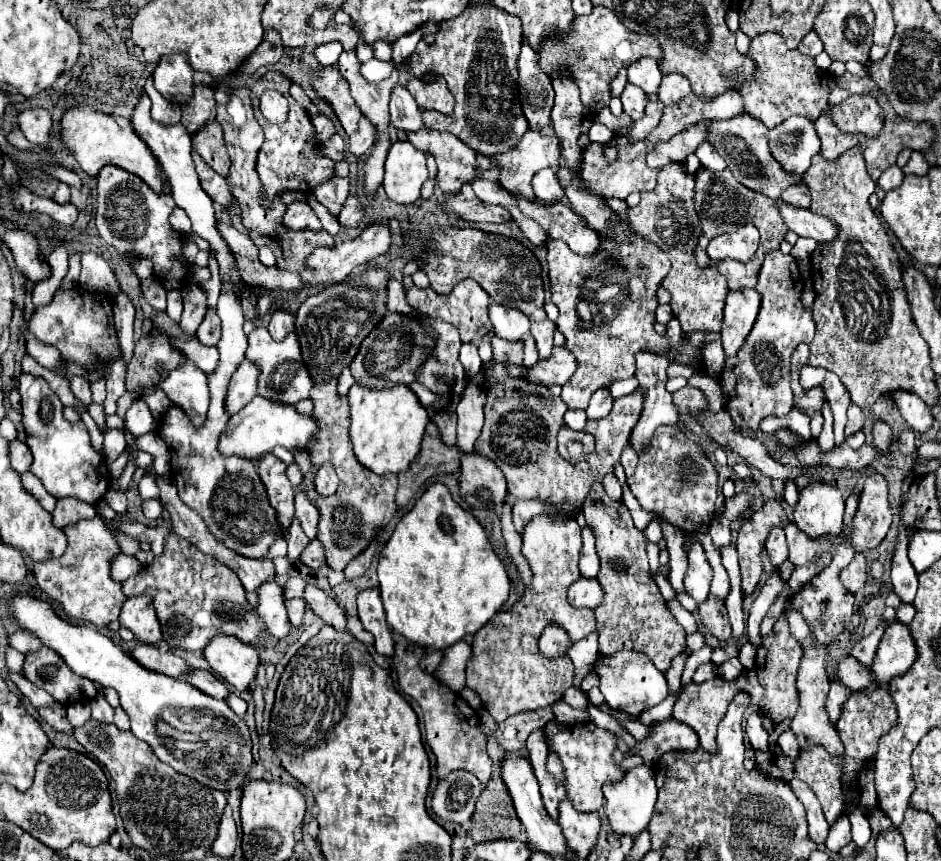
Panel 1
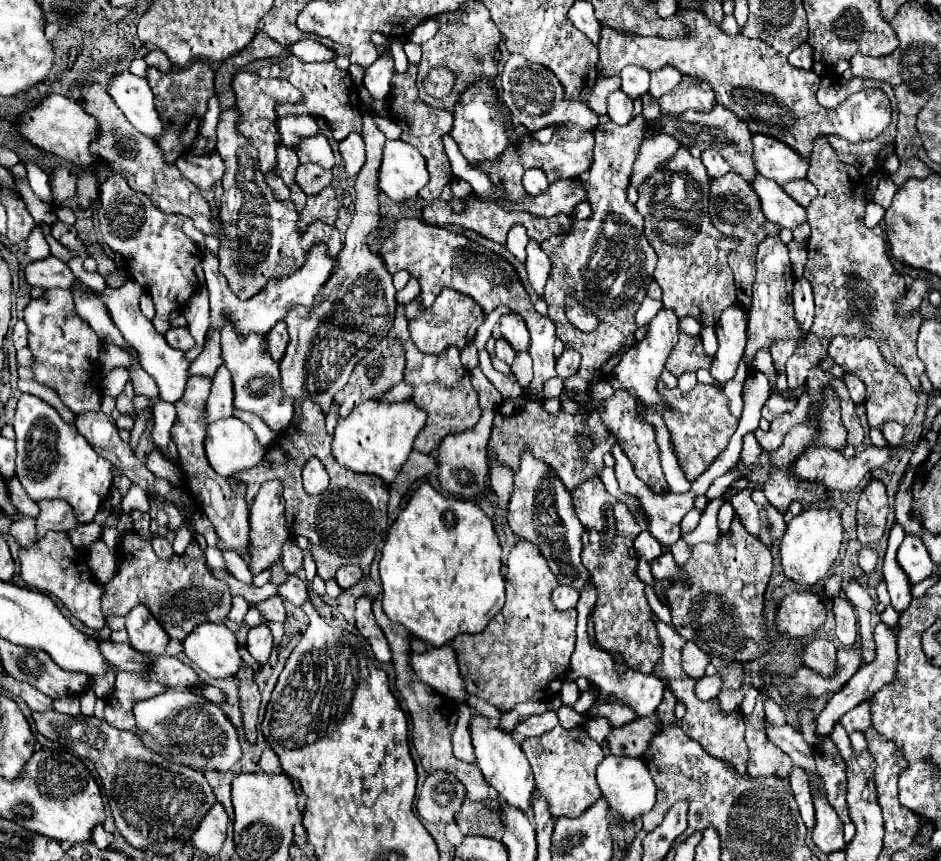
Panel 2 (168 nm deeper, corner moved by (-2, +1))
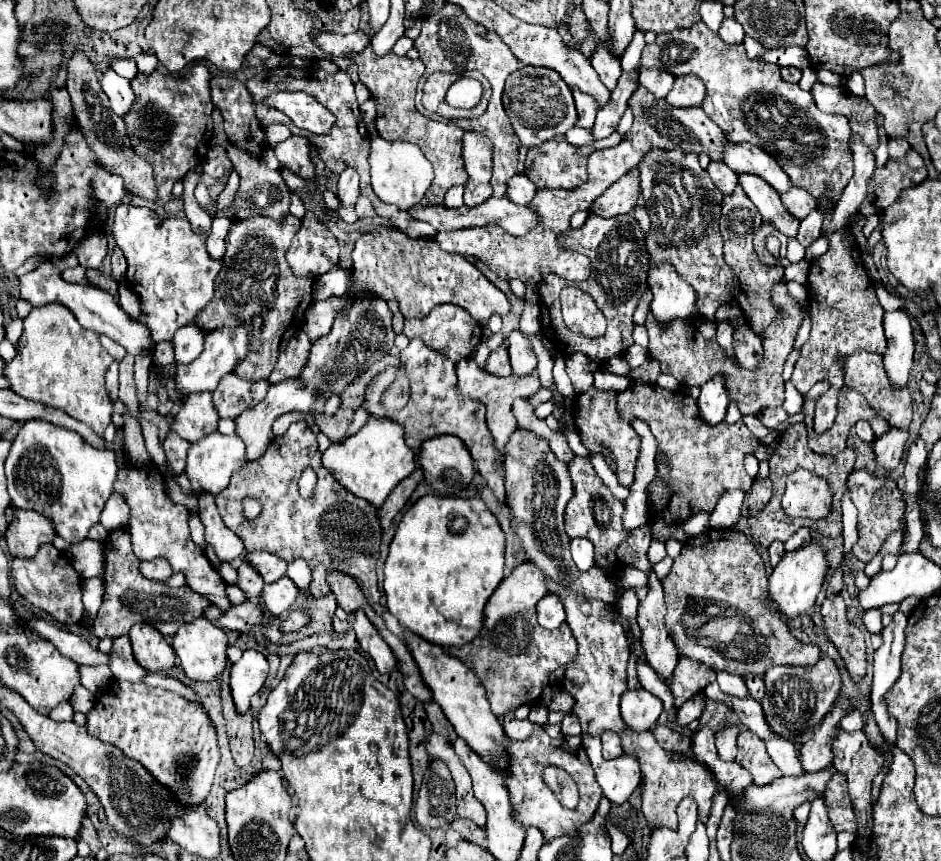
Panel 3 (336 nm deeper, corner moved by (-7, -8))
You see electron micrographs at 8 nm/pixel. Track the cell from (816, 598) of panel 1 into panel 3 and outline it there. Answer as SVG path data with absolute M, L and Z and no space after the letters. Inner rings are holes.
M749 730L741 732L737 738L737 764L751 772L757 786L771 784L773 780L781 778L781 770L775 766L771 756L765 750L763 740Z

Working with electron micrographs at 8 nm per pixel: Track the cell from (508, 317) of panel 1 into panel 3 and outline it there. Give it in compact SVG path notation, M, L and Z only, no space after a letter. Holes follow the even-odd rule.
M519 330L509 334L509 360L515 376L529 376L537 368L537 356L531 342Z

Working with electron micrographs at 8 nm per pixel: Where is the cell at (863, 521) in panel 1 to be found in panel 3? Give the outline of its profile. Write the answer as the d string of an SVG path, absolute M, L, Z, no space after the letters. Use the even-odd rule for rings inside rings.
M853 470L847 478L847 488L849 488L851 500L853 500L853 504L857 506L857 512L859 512L857 514L859 540L853 544L851 552L861 562L869 562L875 554L881 552L887 536L901 526L903 514L905 514L903 494L889 476L875 476L875 474L869 474L867 470Z

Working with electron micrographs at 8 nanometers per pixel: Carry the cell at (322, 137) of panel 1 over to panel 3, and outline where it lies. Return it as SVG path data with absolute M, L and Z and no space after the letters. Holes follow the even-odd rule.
M269 124L269 126L265 126L263 130L265 130L265 134L267 134L267 146L269 146L269 148L275 148L279 142L283 142L285 138L291 136L289 128L283 126L283 124Z

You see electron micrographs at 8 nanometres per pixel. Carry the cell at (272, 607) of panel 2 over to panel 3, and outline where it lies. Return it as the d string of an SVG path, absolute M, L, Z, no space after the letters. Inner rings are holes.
M243 602L239 606L233 606L225 610L219 618L219 626L223 630L235 630L235 632L255 630L261 624L263 624L263 612L261 606L255 602Z

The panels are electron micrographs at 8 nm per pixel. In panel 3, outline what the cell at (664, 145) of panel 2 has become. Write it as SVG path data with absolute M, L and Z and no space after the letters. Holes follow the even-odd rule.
M633 168L623 176L623 180L617 180L595 204L591 210L601 218L613 218L621 214L629 214L639 200L639 170Z

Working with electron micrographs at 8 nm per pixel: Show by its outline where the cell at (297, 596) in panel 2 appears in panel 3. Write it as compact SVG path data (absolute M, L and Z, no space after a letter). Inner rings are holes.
M281 578L273 584L265 584L261 592L261 604L271 616L279 616L289 610L297 598L297 586L289 578Z

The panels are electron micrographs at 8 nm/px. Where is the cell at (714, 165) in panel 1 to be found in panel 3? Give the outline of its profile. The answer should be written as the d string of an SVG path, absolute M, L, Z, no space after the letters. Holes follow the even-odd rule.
M711 162L709 168L707 168L707 174L723 194L731 194L733 188L737 186L737 180L735 180L737 174L721 162Z

